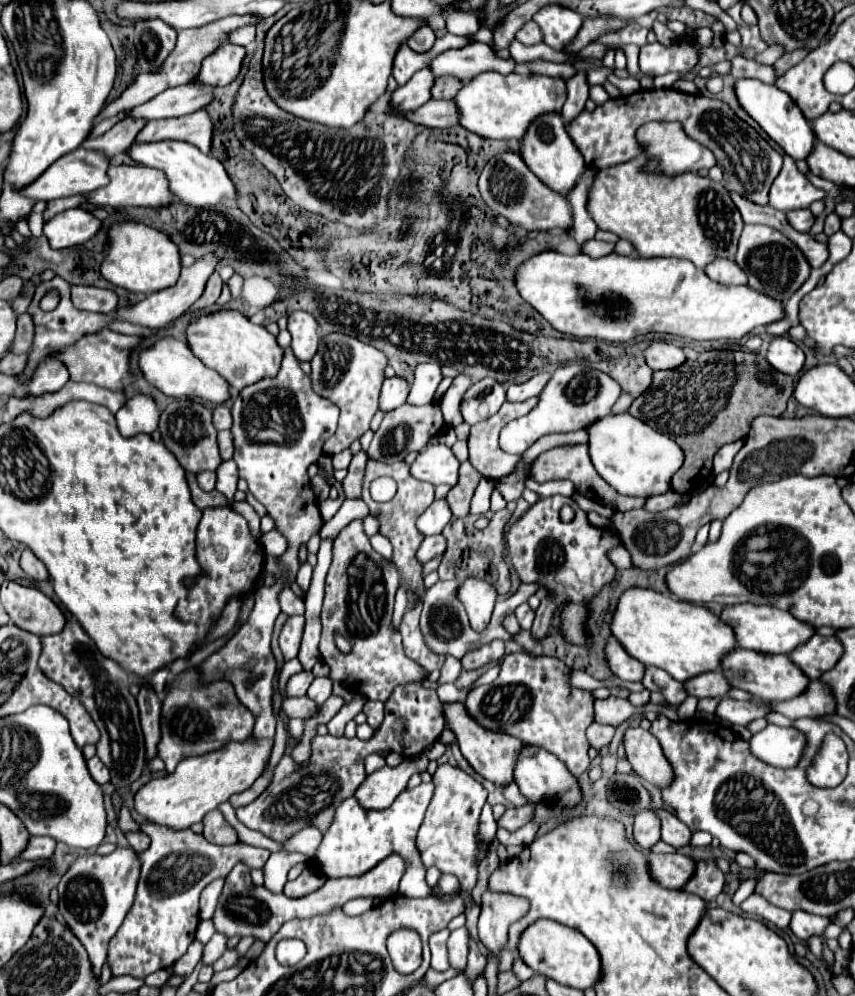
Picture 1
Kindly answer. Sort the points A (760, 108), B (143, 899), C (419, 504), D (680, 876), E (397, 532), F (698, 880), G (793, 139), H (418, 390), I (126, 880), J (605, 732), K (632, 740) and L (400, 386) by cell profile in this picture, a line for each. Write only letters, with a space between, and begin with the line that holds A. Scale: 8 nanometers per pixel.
A G
B
C E
D
F
H
I
J
K
L

